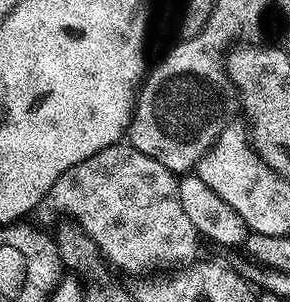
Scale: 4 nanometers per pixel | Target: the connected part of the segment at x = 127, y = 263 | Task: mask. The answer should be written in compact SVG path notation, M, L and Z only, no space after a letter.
M119 142L100 150L100 154L92 154L92 158L84 158L84 162L72 166L72 170L64 170L42 199L40 208L50 216L66 216L62 218L83 228L119 273L142 276L145 272L162 272L165 268L182 270L199 259L200 235L184 214L178 184L179 177L156 162L156 158L148 158L148 154L140 154L140 150L130 147L129 143Z

